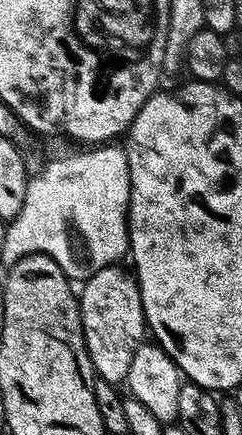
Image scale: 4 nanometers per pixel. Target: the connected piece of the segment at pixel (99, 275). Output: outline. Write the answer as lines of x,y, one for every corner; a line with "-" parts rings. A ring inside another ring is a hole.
122,266
96,268
84,280
79,293
80,311
82,313
83,336
86,339
86,349
90,355
90,363
95,369
96,376
116,385
122,384
129,373
133,353
146,336
146,319
144,317
143,302
141,301
139,285
130,270
121,269

